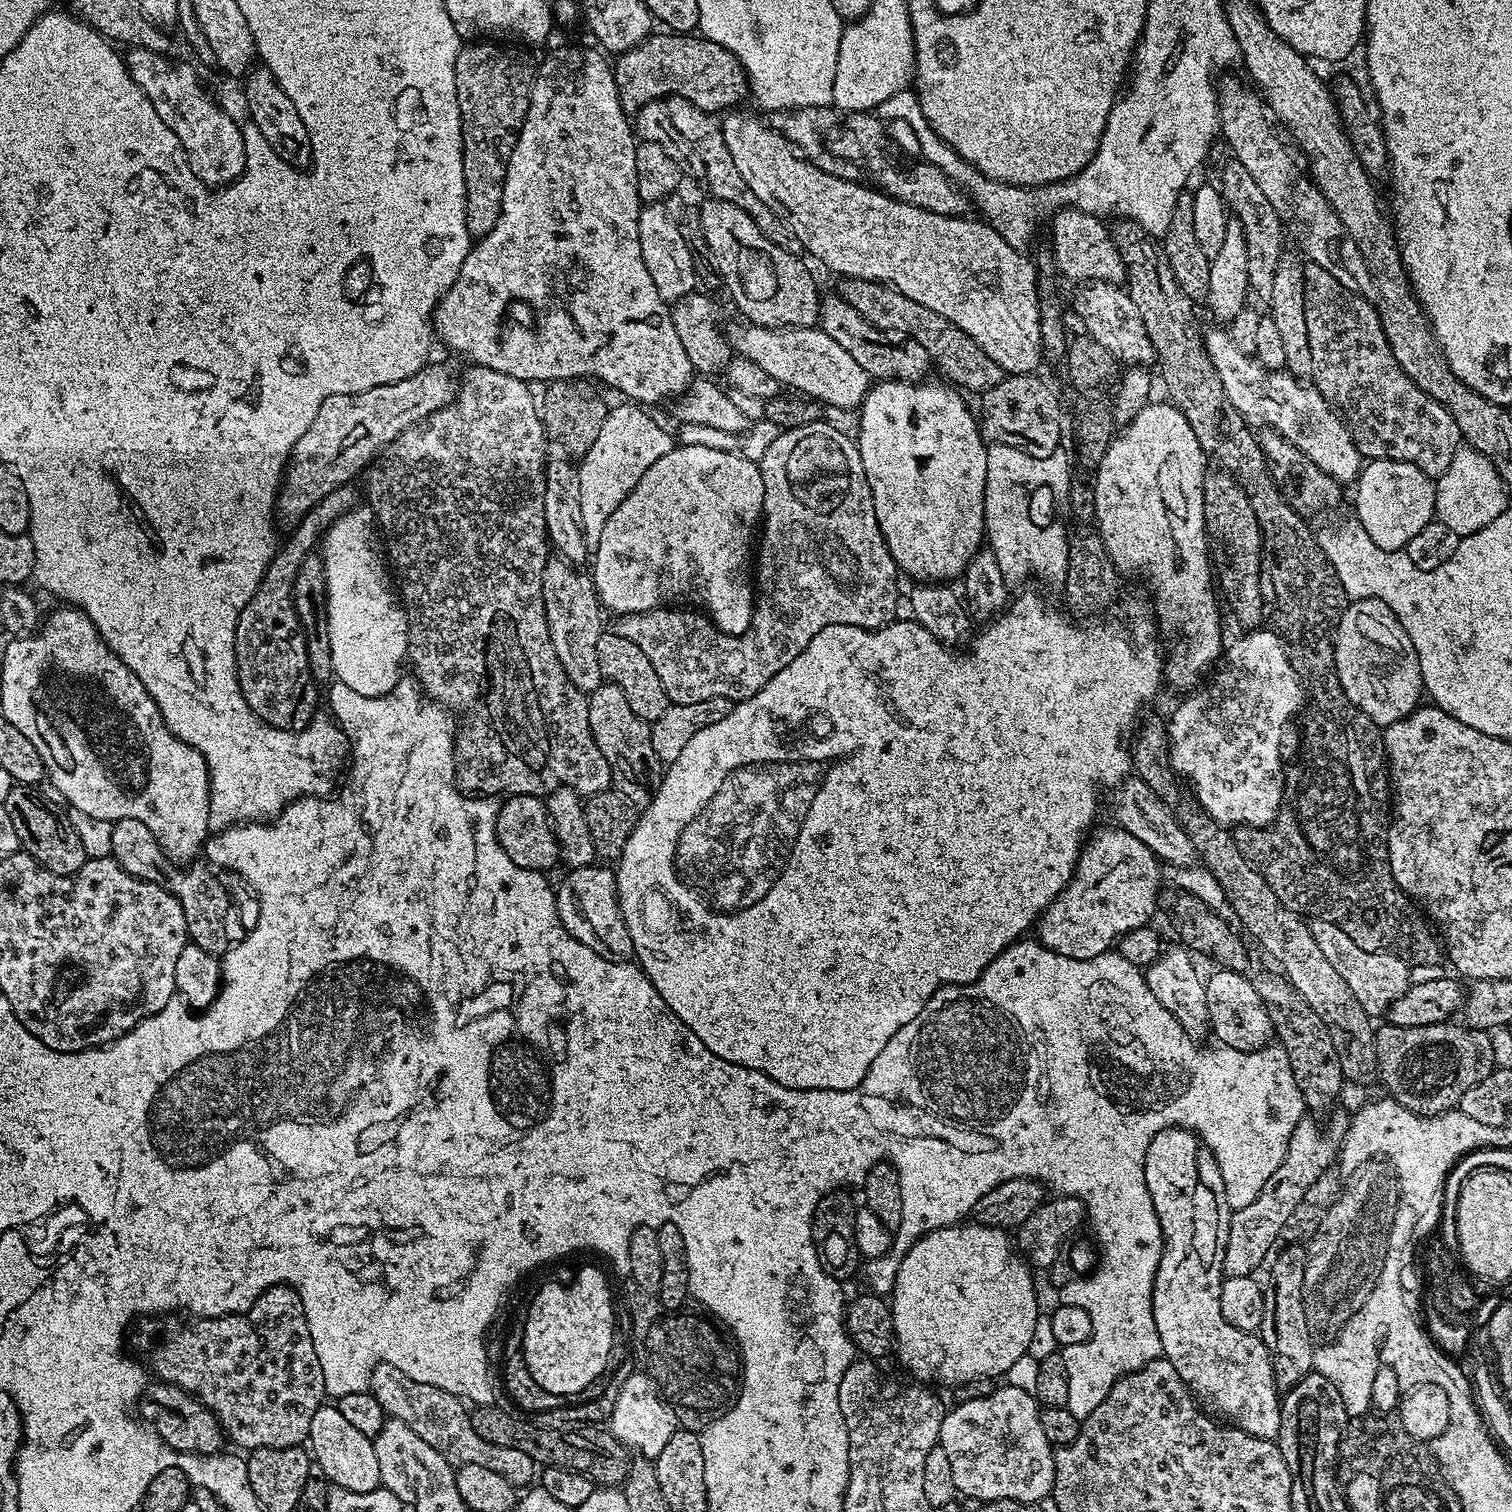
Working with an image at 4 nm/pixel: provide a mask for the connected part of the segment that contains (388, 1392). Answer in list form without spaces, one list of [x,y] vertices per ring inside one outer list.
[[[389,1364],[377,1366],[372,1372],[368,1387],[391,1419],[406,1422],[406,1426],[410,1426],[410,1430],[414,1430],[414,1434],[418,1434],[422,1442],[438,1450],[438,1454],[445,1456],[452,1465],[486,1466],[490,1470],[501,1472],[513,1486],[527,1482],[529,1453],[527,1456],[519,1446],[503,1448],[478,1438],[469,1409],[465,1401],[457,1396],[451,1396],[446,1390],[438,1390],[438,1386],[430,1386],[426,1382],[414,1382],[414,1378],[402,1374],[398,1366]]]

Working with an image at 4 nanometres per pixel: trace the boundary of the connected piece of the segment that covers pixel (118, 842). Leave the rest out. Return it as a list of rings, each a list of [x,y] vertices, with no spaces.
[[[126,818],[113,823],[110,846],[112,859],[118,862],[118,866],[122,866],[122,870],[126,870],[126,874],[162,886],[162,890],[178,898],[182,906],[182,914],[186,914],[188,938],[191,943],[202,946],[202,950],[206,950],[215,957],[228,951],[230,947],[228,892],[211,867],[208,867],[209,869],[192,868],[196,866],[181,866],[169,860],[168,855],[161,850],[160,843],[154,838],[154,834],[150,834],[150,830],[146,830],[146,826],[142,826],[142,822],[134,818]]]

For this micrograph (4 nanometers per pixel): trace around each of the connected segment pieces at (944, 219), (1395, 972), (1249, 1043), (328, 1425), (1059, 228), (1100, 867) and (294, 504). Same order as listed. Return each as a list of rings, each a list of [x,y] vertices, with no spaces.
[[[846,180],[848,186],[848,210],[774,210],[774,214],[778,214],[778,218],[782,218],[786,225],[787,231],[796,235],[796,240],[817,260],[820,264],[825,264],[832,272],[837,272],[840,276],[849,276],[852,280],[863,282],[873,280],[875,284],[887,284],[896,292],[900,292],[906,298],[910,298],[914,302],[918,302],[918,306],[926,306],[926,310],[934,310],[934,314],[942,314],[942,318],[946,318],[950,322],[954,322],[954,326],[958,326],[958,330],[962,330],[966,334],[970,334],[970,338],[974,338],[974,342],[978,342],[978,346],[982,346],[982,350],[986,350],[989,358],[994,358],[994,362],[998,362],[998,366],[1006,374],[1014,376],[1027,376],[1026,371],[1026,354],[1020,352],[1020,348],[1016,346],[1016,340],[1028,340],[1032,350],[1041,348],[1040,330],[1039,330],[1039,308],[1042,303],[1042,297],[1037,291],[1038,275],[1035,263],[1031,259],[1028,260],[1019,252],[1017,245],[1013,241],[1002,238],[1002,234],[998,233],[985,222],[983,219],[968,220],[969,218],[961,218],[957,216],[943,216],[942,214],[931,213],[930,210],[919,209],[918,206],[904,204],[896,200],[894,197],[885,194],[883,191],[877,190],[875,187],[864,188],[858,190],[858,184],[855,180]]]
[[[1313,919],[1309,928],[1319,950],[1325,955],[1326,962],[1330,963],[1346,982],[1346,986],[1349,986],[1350,992],[1358,999],[1359,1005],[1366,1010],[1368,1016],[1378,1018],[1378,1015],[1385,1015],[1393,1002],[1397,1001],[1412,983],[1412,970],[1396,955],[1364,951],[1361,947],[1355,946],[1338,926],[1330,922]]]
[[[1216,970],[1212,977],[1207,977],[1204,985],[1206,990],[1206,1010],[1210,1032],[1217,1036],[1219,1043],[1234,1051],[1252,1054],[1266,1044],[1274,1035],[1272,1019],[1267,1006],[1262,1002],[1258,990],[1242,974]]]
[[[325,1402],[320,1405],[319,1410],[314,1413],[314,1419],[310,1422],[310,1434],[307,1443],[310,1447],[310,1456],[321,1468],[323,1475],[337,1488],[354,1490],[355,1492],[369,1492],[375,1488],[381,1487],[380,1475],[378,1474],[378,1454],[374,1454],[373,1439],[369,1436],[359,1433],[357,1429],[338,1411],[335,1403]]]
[[[1071,206],[1051,217],[1050,220],[1050,249],[1055,260],[1055,271],[1073,282],[1104,280],[1112,285],[1119,285],[1125,279],[1125,264],[1117,248],[1117,241],[1108,237],[1104,229],[1105,221],[1089,215]]]
[[[1117,826],[1103,827],[1100,829],[1097,827],[1085,839],[1070,882],[1058,894],[1058,898],[1054,898],[1054,902],[1050,902],[1050,906],[1040,914],[1038,921],[1040,945],[1049,948],[1054,954],[1062,954],[1066,958],[1079,960],[1098,958],[1098,954],[1113,951],[1116,941],[1121,940],[1130,930],[1145,927],[1151,921],[1148,919],[1158,912],[1158,897],[1162,892],[1162,887],[1160,888],[1161,861],[1157,859],[1155,853],[1126,829]]]
[[[440,360],[425,364],[421,372],[415,372],[402,382],[394,382],[386,386],[374,386],[370,390],[362,390],[354,394],[334,394],[328,396],[318,406],[318,414],[314,414],[314,422],[310,430],[302,436],[294,446],[289,456],[284,474],[280,482],[280,491],[276,493],[276,512],[279,519],[298,522],[326,494],[344,484],[352,484],[355,476],[365,471],[368,465],[384,451],[388,445],[395,442],[406,430],[423,425],[428,417],[433,416],[446,405],[453,404],[460,393],[462,368],[452,360]]]

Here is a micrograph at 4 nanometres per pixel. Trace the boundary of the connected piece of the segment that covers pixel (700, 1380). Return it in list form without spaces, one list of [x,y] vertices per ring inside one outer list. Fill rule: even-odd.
[[[658,1218],[653,1224],[631,1224],[627,1244],[628,1248],[622,1249],[620,1258],[608,1262],[611,1269],[620,1268],[624,1276],[622,1290],[613,1288],[608,1294],[608,1302],[616,1307],[617,1323],[622,1326],[628,1323],[628,1327],[625,1330],[623,1327],[618,1336],[634,1349],[632,1354],[634,1360],[632,1370],[625,1377],[622,1376],[621,1368],[615,1364],[604,1367],[600,1379],[601,1385],[604,1384],[606,1387],[612,1388],[612,1391],[618,1392],[620,1389],[628,1388],[631,1381],[644,1383],[645,1388],[651,1392],[654,1402],[660,1403],[661,1407],[671,1412],[675,1426],[681,1431],[700,1435],[706,1426],[718,1422],[718,1418],[722,1418],[726,1414],[730,1414],[730,1410],[734,1410],[734,1406],[738,1406],[738,1401],[746,1394],[748,1388],[746,1342],[738,1335],[738,1330],[733,1328],[733,1324],[725,1319],[725,1313],[716,1309],[713,1304],[708,1304],[706,1297],[696,1296],[696,1287],[692,1284],[692,1260],[688,1260],[688,1240],[684,1240],[684,1228],[680,1228],[680,1224],[676,1224],[675,1218]],[[671,1225],[676,1228],[676,1232],[680,1232],[680,1240],[673,1240],[672,1243],[684,1244],[684,1296],[680,1296],[680,1300],[676,1300],[676,1304],[664,1304],[664,1252],[660,1252],[659,1244],[669,1244],[669,1241],[662,1242],[658,1236],[660,1232],[664,1231],[664,1228]],[[641,1231],[650,1231],[656,1237],[656,1249],[660,1256],[660,1281],[650,1292],[640,1285],[640,1280],[636,1278],[636,1273],[632,1268],[633,1237]]]

